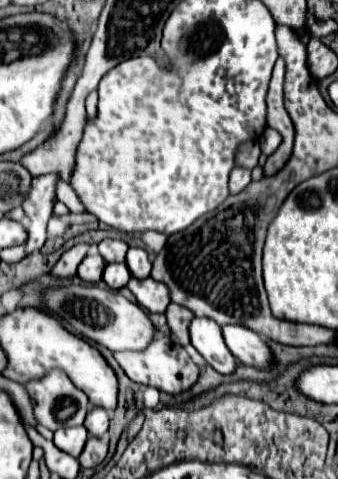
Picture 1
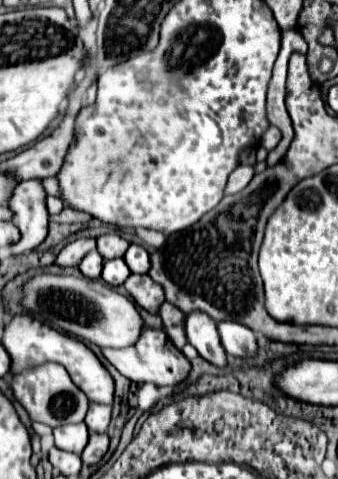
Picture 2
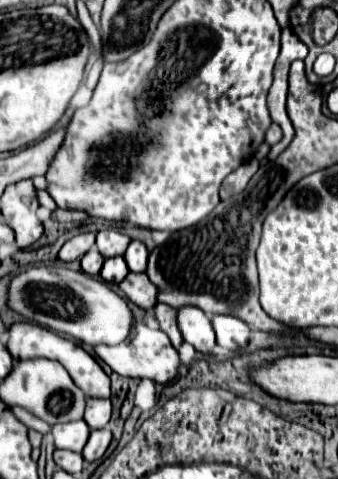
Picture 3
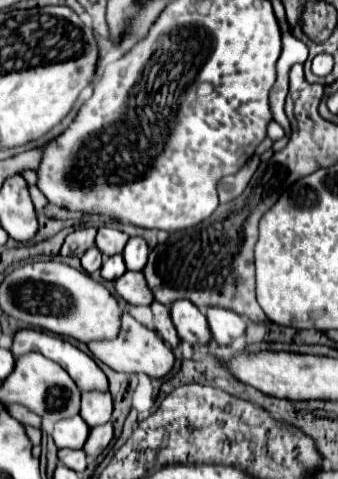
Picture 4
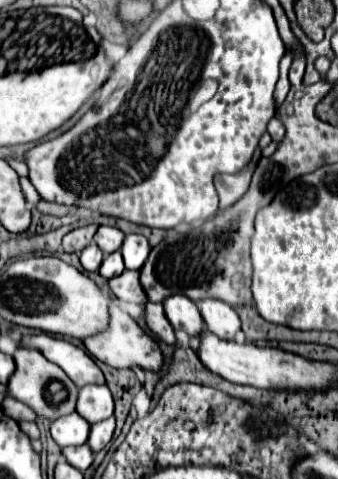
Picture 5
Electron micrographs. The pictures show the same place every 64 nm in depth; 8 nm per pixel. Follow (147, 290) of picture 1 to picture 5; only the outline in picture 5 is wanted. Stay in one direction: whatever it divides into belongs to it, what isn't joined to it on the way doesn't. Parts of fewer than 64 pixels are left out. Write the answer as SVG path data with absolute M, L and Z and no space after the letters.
M124 270L120 276L110 278L108 286L114 292L114 296L122 302L134 302L134 304L146 304L148 298L144 296L144 290L138 282L140 272L136 270Z

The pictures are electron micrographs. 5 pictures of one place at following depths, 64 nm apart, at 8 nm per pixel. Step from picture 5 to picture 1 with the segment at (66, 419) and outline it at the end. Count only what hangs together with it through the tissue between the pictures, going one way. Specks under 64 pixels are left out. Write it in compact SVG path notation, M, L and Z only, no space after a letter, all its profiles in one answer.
M70 426L70 428L60 428L54 432L54 444L68 452L70 456L80 456L84 444L86 444L86 428L84 426Z

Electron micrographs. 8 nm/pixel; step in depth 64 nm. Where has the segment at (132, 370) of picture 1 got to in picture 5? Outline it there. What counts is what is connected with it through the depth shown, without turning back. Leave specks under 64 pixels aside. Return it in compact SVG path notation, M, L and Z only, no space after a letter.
M114 300L110 302L108 306L108 314L110 314L110 322L108 322L108 328L94 334L94 336L88 336L84 338L84 346L86 350L102 360L104 364L110 364L114 368L130 368L130 366L140 366L140 368L146 368L146 370L158 370L160 364L162 364L162 352L158 348L158 344L136 324L134 318L130 318Z

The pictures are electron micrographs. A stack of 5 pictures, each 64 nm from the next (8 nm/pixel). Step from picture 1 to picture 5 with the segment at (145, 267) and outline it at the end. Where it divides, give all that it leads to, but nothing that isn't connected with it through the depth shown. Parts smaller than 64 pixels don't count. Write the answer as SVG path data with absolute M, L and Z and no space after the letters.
M128 234L122 242L120 252L124 256L124 264L126 264L128 270L140 270L142 264L146 262L146 258L148 258L150 244L140 234Z

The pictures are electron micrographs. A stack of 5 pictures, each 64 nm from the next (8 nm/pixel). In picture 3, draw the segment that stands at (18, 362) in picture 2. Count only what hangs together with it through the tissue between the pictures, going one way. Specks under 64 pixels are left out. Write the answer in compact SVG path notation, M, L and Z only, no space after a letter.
M12 324L10 330L10 340L8 340L8 352L12 354L14 360L28 360L32 356L40 356L40 358L48 358L48 360L56 360L60 362L70 378L74 380L74 384L86 394L86 396L100 396L100 398L110 398L110 378L106 376L106 372L100 368L100 364L86 352L82 350L80 346L76 346L72 340L66 340L66 338L58 338L54 332L46 330L46 328L40 328L36 324Z

